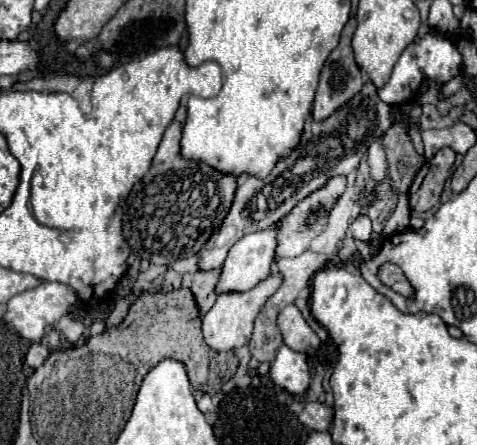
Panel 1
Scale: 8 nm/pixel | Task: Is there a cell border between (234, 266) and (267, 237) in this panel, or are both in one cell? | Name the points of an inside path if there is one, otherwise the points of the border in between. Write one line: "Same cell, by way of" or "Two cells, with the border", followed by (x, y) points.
Same cell, by way of (244, 250)

